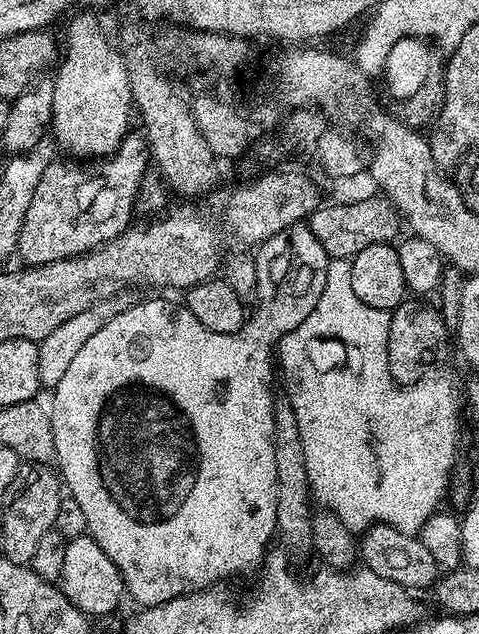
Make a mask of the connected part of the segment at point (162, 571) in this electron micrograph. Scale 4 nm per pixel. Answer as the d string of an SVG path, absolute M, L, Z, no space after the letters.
M150 299L147 303L142 301L135 302L133 307L129 307L124 313L120 313L116 317L112 317L112 321L108 321L108 325L104 325L104 329L100 329L92 336L82 348L80 353L76 353L76 358L72 360L72 365L68 365L68 369L64 372L64 377L60 377L60 381L52 389L54 395L54 404L49 404L48 410L50 420L52 421L52 437L56 441L56 467L60 472L60 478L64 484L65 490L68 492L69 498L75 499L80 504L80 509L84 512L84 518L87 519L86 526L88 534L94 538L96 545L100 545L100 549L104 549L104 553L108 553L108 557L112 560L112 565L116 565L116 569L120 569L120 577L122 585L127 596L130 595L143 608L158 607L162 603L172 601L181 595L187 595L190 591L201 591L207 587L213 587L221 584L222 579L226 579L229 575L238 575L241 571L246 571L249 567L257 568L262 560L266 557L266 552L271 546L270 538L275 538L278 530L278 522L276 521L276 453L274 452L274 400L276 392L274 392L274 379L276 383L276 351L273 346L270 347L266 343L254 343L258 339L258 335L254 331L247 330L245 333L237 335L229 335L228 333L212 333L212 329L204 329L204 325L200 325L200 321L196 321L196 317L192 317L192 313L185 307L174 303L169 303L166 299Z

